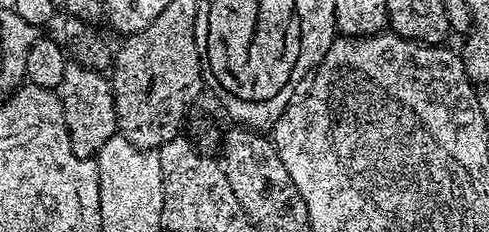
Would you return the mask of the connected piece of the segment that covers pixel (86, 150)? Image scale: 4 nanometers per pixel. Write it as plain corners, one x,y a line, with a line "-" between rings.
70,62
67,63
64,78
59,82
56,91
58,99
62,101
64,122
74,151
79,156
93,157
118,132
113,83
95,68
85,68

